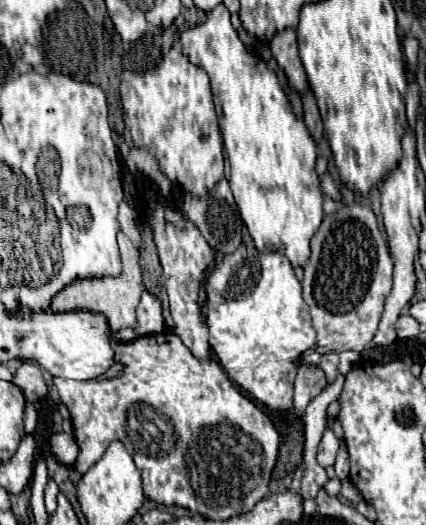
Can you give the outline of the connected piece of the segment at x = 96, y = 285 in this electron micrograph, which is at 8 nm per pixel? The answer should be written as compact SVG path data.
M118 232L118 244L120 244L120 256L122 256L122 272L120 276L110 278L76 278L68 286L64 286L54 298L52 298L52 310L64 312L74 308L94 308L108 316L108 324L112 330L120 328L134 328L136 324L136 306L140 302L142 294L142 270L138 264L138 248L130 242L130 238L124 232Z

